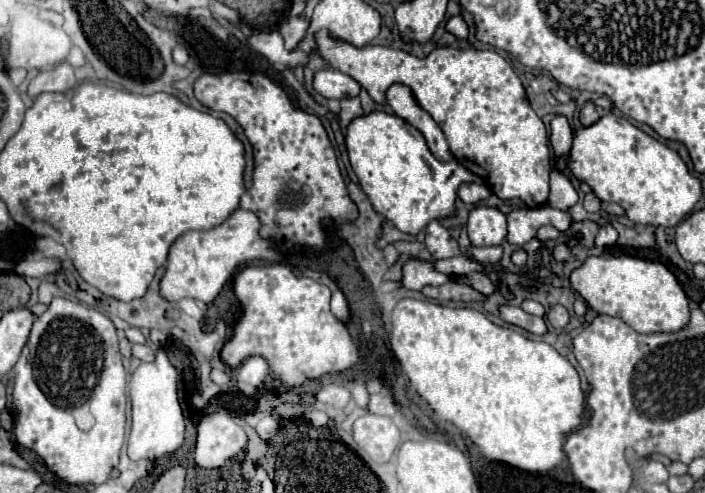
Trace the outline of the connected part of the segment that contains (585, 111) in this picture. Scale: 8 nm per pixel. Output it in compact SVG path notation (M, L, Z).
M586 103L586 105L582 107L582 111L580 111L580 123L582 123L582 127L588 127L588 125L596 123L598 119L600 119L600 115L598 115L594 103Z

